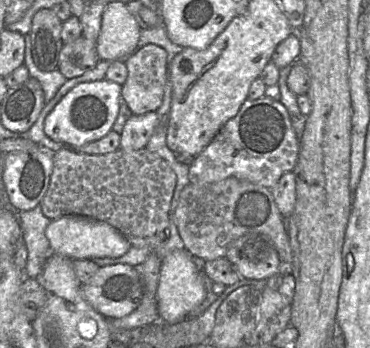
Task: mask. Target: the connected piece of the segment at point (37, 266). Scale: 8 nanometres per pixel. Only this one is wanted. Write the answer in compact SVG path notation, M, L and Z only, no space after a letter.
M40 204L29 210L19 211L19 225L27 248L27 277L36 278L41 273L46 259L54 253L45 235L50 221L43 214Z

